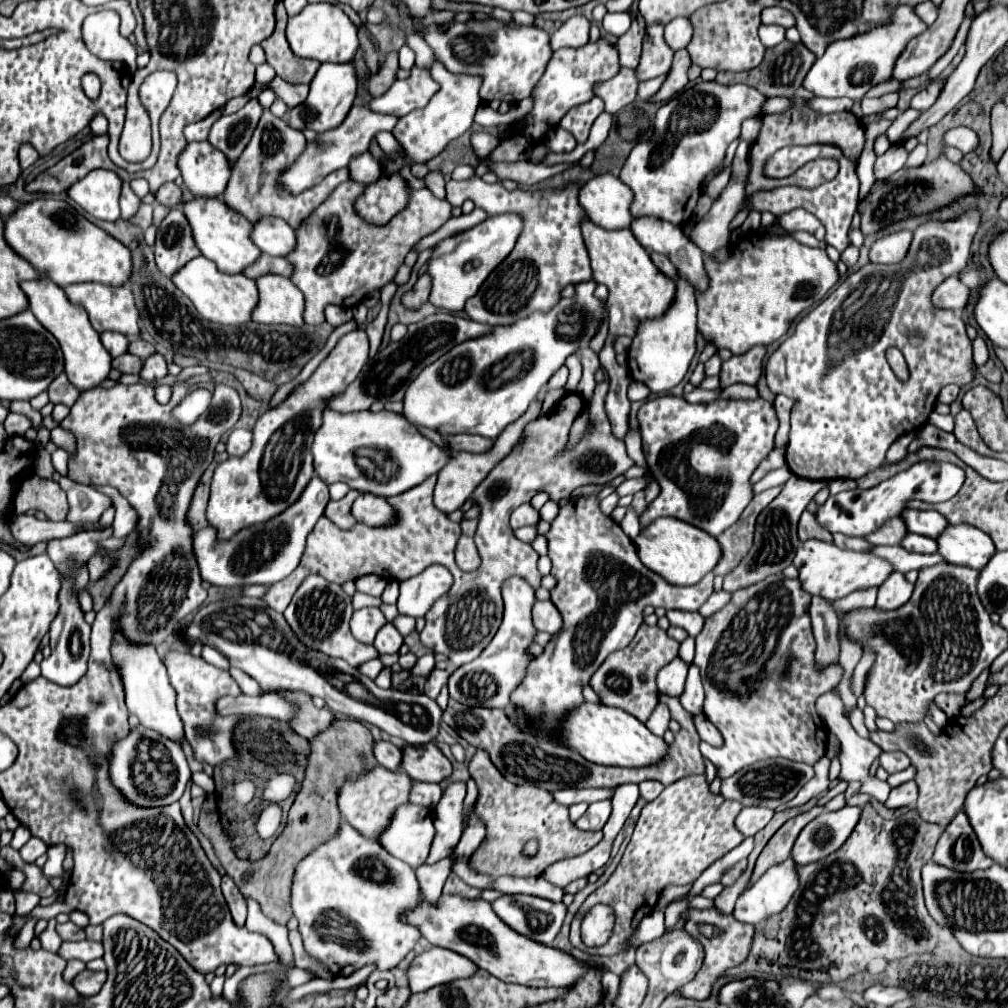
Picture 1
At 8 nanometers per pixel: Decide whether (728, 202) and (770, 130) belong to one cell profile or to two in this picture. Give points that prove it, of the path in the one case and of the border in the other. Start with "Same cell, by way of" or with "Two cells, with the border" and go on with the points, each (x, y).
Two cells, with the border (746, 198), (745, 185), (747, 175), (749, 174), (750, 169), (750, 145)

